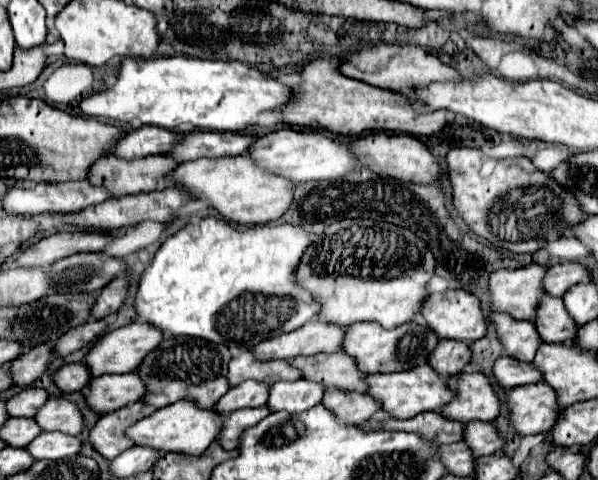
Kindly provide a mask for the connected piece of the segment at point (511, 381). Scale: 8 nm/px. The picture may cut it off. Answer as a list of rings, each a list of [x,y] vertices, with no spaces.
[[[500,357],[494,365],[494,377],[500,387],[510,389],[518,385],[536,383],[542,379],[542,373],[536,367],[532,367],[532,363],[522,363],[512,357]]]

